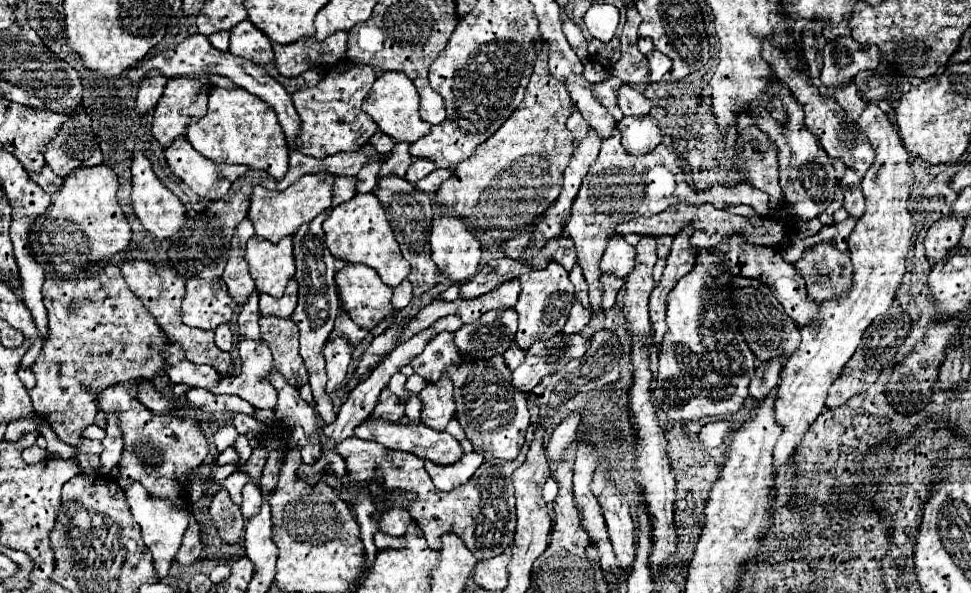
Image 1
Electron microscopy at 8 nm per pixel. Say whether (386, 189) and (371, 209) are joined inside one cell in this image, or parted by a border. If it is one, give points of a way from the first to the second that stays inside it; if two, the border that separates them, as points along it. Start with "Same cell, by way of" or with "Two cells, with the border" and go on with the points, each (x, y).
Two cells, with the border (373, 192), (376, 194), (377, 200), (380, 200), (380, 203), (384, 206), (386, 217), (394, 232), (396, 241), (398, 241), (401, 247), (402, 255)

